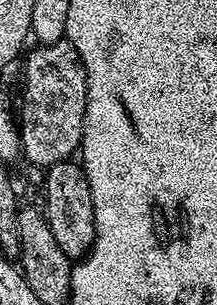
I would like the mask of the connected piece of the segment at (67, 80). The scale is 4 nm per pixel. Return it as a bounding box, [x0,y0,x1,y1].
[17,38,87,169]

